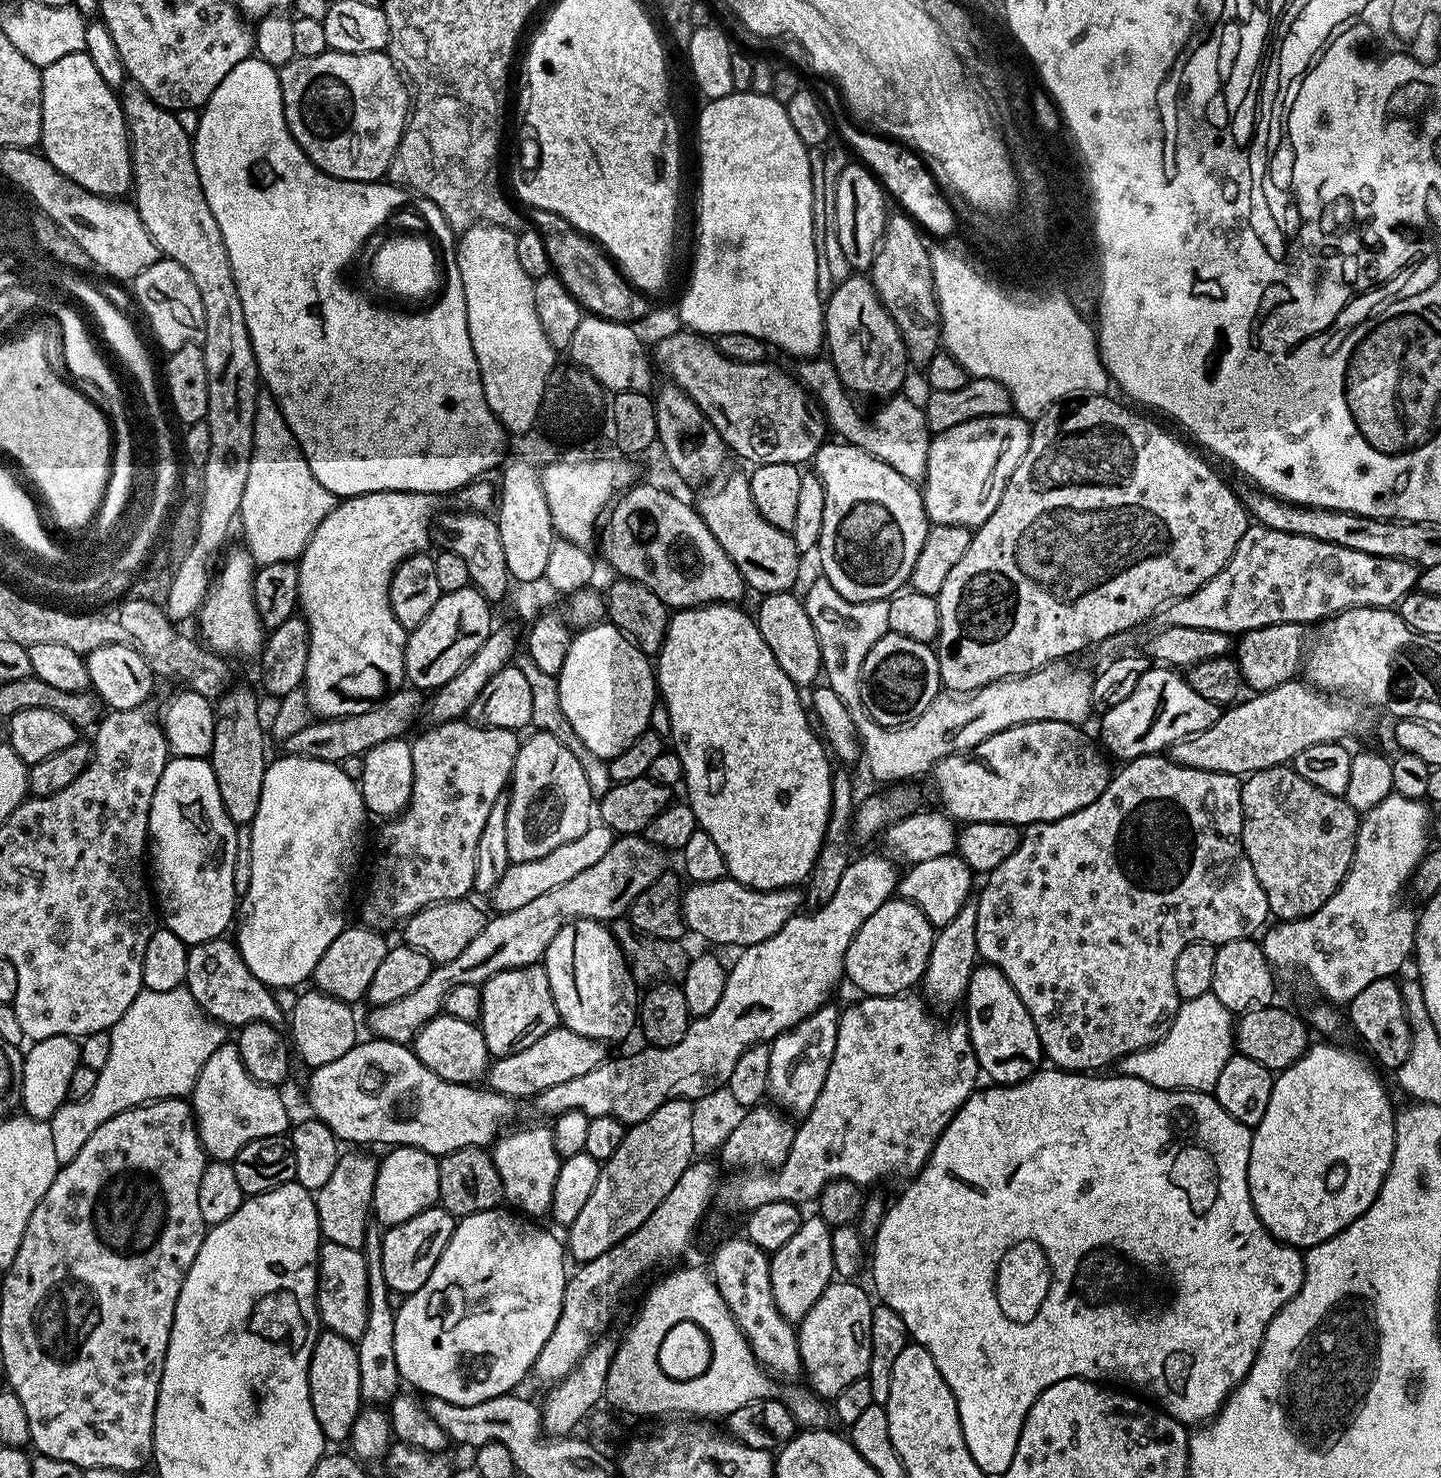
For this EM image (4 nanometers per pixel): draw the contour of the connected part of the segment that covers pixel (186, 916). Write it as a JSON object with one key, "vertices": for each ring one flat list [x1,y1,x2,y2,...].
{"vertices":[[172,756,154,790,148,838,150,872,156,875,154,896,162,913,162,924,178,934,183,944,191,946,223,937,228,923,230,928,237,915,238,895,234,888,237,827,222,806,211,763,198,757]]}

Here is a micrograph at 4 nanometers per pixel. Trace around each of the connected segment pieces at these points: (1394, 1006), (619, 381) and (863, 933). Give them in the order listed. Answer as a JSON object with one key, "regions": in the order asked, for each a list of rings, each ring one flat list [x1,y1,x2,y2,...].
{"regions":[[[1389,978,1370,982,1362,994,1355,996,1346,1006,1346,1020,1354,1031,1360,1035,1360,1040,1372,1051,1371,1059,1377,1065,1395,1070,1406,1062,1410,1054,1410,1026,1408,1025,1408,1015,1406,1006,1402,1002,1400,985,1395,979]],[[595,314,585,315,582,322,578,322,578,330,574,333,574,340,570,342,570,346,566,349,567,355,572,355,571,363,577,368,592,375,596,383,601,389,607,390,609,393,618,392,647,392,651,393,652,388,652,372,648,369,648,364,644,361,644,344,640,341,640,336,636,333,637,329,631,324,619,324,613,320,604,320]],[[893,898,878,906,854,934,850,950,846,950,844,976,852,979,864,996,898,996,921,983,930,958,934,929,932,924,908,900]]]}

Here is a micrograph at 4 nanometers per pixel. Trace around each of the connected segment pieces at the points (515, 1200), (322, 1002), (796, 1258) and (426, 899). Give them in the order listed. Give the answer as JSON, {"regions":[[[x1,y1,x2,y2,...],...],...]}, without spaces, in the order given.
{"regions":[[[551,1127,520,1128,517,1132,511,1132,501,1135,490,1148,498,1178,502,1178,504,1200,512,1203,511,1207,517,1213,528,1218,540,1218,536,1216,542,1215,543,1212,545,1215,551,1209,554,1182,558,1180,562,1157,554,1146]],[[319,990,311,991,301,991,294,1002,294,1010,290,1014,292,1020,290,1044,295,1055,296,1052,300,1055,301,1062,308,1064,309,1069,314,1069,326,1066,326,1062,342,1058,346,1050,357,1044,358,1036,356,1036,356,1016,352,1013,353,1005,349,1001,327,996]],[[819,1214,801,1219,798,1231,789,1238,786,1246,777,1252,771,1253,768,1265,770,1266,770,1286,774,1294,774,1302,778,1310,787,1320,799,1322,810,1314,814,1302,822,1298,822,1294,833,1283,834,1254,830,1250,832,1229]],[[467,719,448,720,445,724,432,724,421,734,417,740,411,741,412,757,414,758,414,786,410,794,410,802,407,808,399,816,389,819,388,824,380,832,376,840,376,865,372,868,372,881,368,884,368,897,360,908,360,916,365,925,377,930,392,928,405,920,409,920,415,912,422,910,431,904,446,902,447,900,463,900,473,891,474,874,476,873,476,851,478,850,478,838,482,838,482,826,486,826,486,818,490,815,490,809,494,802,498,802,500,796,505,795,512,778,512,767,516,761,516,755,520,749,522,740,513,729,510,728,486,728,482,724,474,724]]]}

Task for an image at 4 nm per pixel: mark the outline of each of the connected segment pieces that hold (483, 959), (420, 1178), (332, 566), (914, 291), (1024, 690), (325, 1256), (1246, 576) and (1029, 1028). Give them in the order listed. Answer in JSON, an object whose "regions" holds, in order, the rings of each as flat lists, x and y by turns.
{"regions":[[[620,834,615,837,606,850,605,856,594,866,582,870,582,874,570,878,570,882,562,882,562,886,554,886,554,890,546,890,546,894,534,898,528,905,518,910,501,912,485,919,482,934,470,941,470,946,458,954,451,962,437,964,432,973,413,990,406,998,398,998,386,1006,375,1006,368,1016,368,1028,373,1037,382,1040,393,1040,399,1044,408,1044,416,1039,416,1031,436,1016,441,1015,444,999,454,986,482,986,494,974,511,968,525,968,531,964,540,964,544,959,550,942,554,942,554,934,564,924,581,918,611,922,621,919,632,907,638,894,646,890,666,871,664,864,665,849,654,846,640,834]],[[396,1146,385,1152,388,1153,385,1154,384,1160,382,1156,376,1170,374,1194,372,1195,372,1216,377,1225,390,1229,402,1222,407,1222,409,1218,414,1218,414,1214,422,1214,422,1210,437,1207,440,1199,440,1191,438,1190,440,1161,437,1157,430,1155,430,1153,421,1148,402,1148]],[[367,492,361,496,341,499,334,506,334,510,330,510,330,514,326,514,326,518,318,522,318,530,314,530,306,550,300,555,298,561,298,594,300,595,298,608,303,619,308,621,308,657,302,691,309,709,317,717,331,718,348,716,353,712,365,712,370,710,373,704,384,699,386,693,393,687,392,683,396,683,396,686,405,683,404,647,408,645,408,632,398,622,398,618,394,618,390,610,390,582,394,570,402,561,419,552,429,551,428,543,431,545,434,540,434,517,441,511,440,500,439,495,431,496,425,492]],[[903,210,889,215,884,222,884,237,872,259,870,279,878,298,886,306,890,318,900,327,909,361,927,366,932,355,941,347,942,337,934,319,936,291,932,277,932,253,924,245,925,237,915,220]],[[817,578,809,586,808,593,803,593,802,599,806,614,810,614,810,622,814,622,814,630,818,634,818,646,822,650,824,663,822,672,827,687,832,688,842,702,846,702,860,735,862,764,868,767,874,779,884,783,881,785,908,782,911,776,931,773,942,758,977,748,983,740,1007,728,1035,720,1062,720,1080,726,1093,713,1093,675,1069,667,1069,663,1057,662,1025,676,996,680,976,692,941,694,911,724,902,728,883,728,868,717,868,711,860,700,860,667,862,662,866,662,866,654,870,654,874,642,888,632,888,600,847,600,823,578]],[[338,1242,321,1243,320,1266,316,1274,316,1310,327,1331,353,1342,366,1334,368,1267,361,1249,338,1246]],[[1253,523,1246,534,1242,534,1228,565,1201,588,1194,590,1194,594,1167,605,1162,612,1163,623,1170,627,1198,627,1229,634,1243,634,1271,624,1308,626,1311,620,1323,621,1346,608,1392,608,1399,605,1403,596,1417,587,1420,574,1421,569,1405,560,1362,554,1362,550,1346,550,1346,546,1322,542,1318,538,1286,534,1282,530,1270,530]],[[985,962,977,963,976,968,970,974,968,983,968,1017,966,1023,970,1042,974,1046,976,1061,980,1064,981,1073,989,1076,991,1083,996,1086,1007,1086,1010,1084,1020,1084,1026,1078,1030,1078,1041,1067,1042,1049,1040,1047,1038,1030,1035,1029,1034,1021,1030,1016,1026,1006,1022,1004,1018,991,1006,978,1006,974,995,965]]]}

